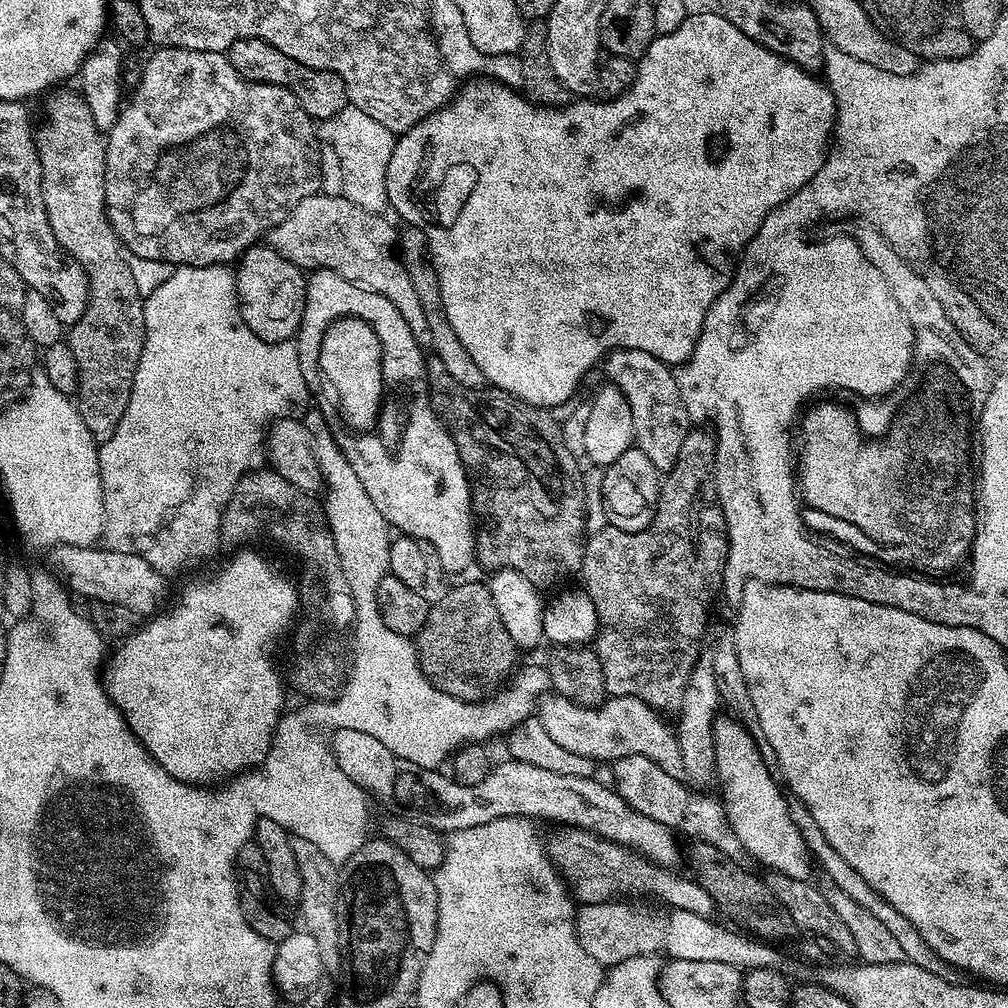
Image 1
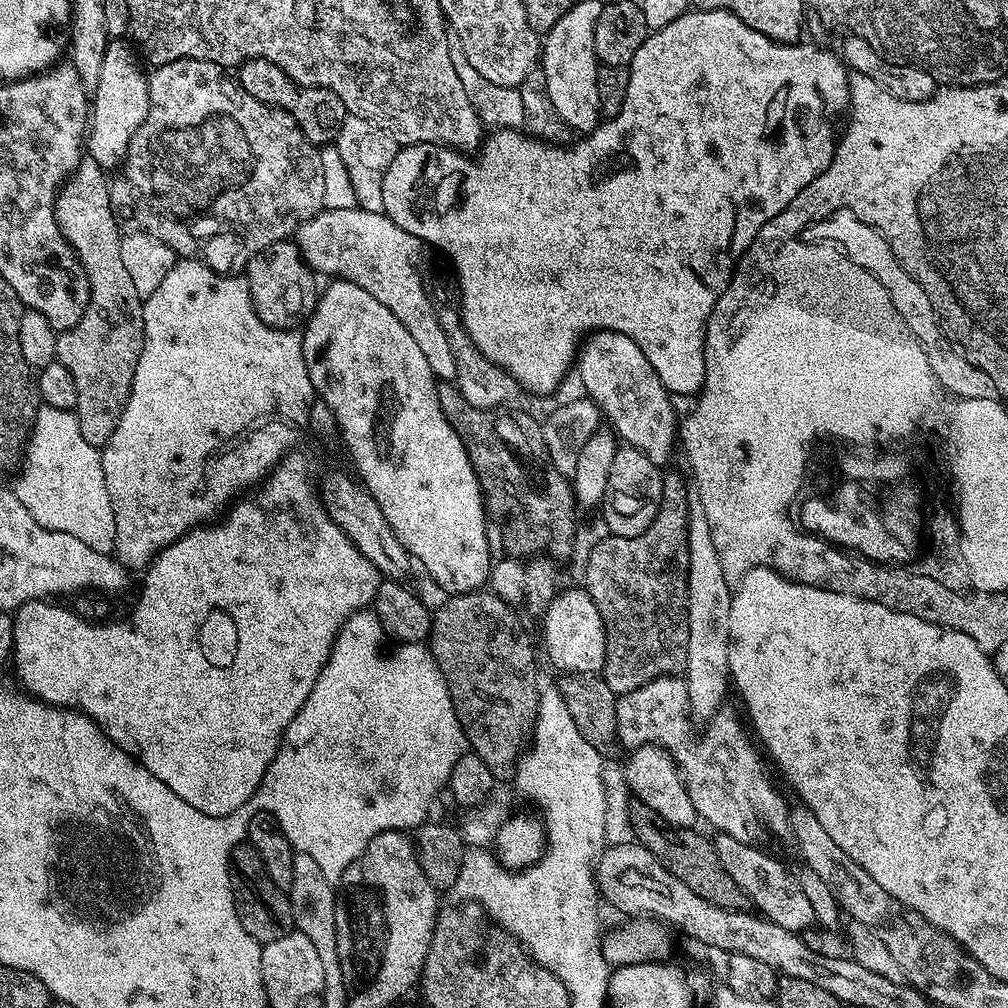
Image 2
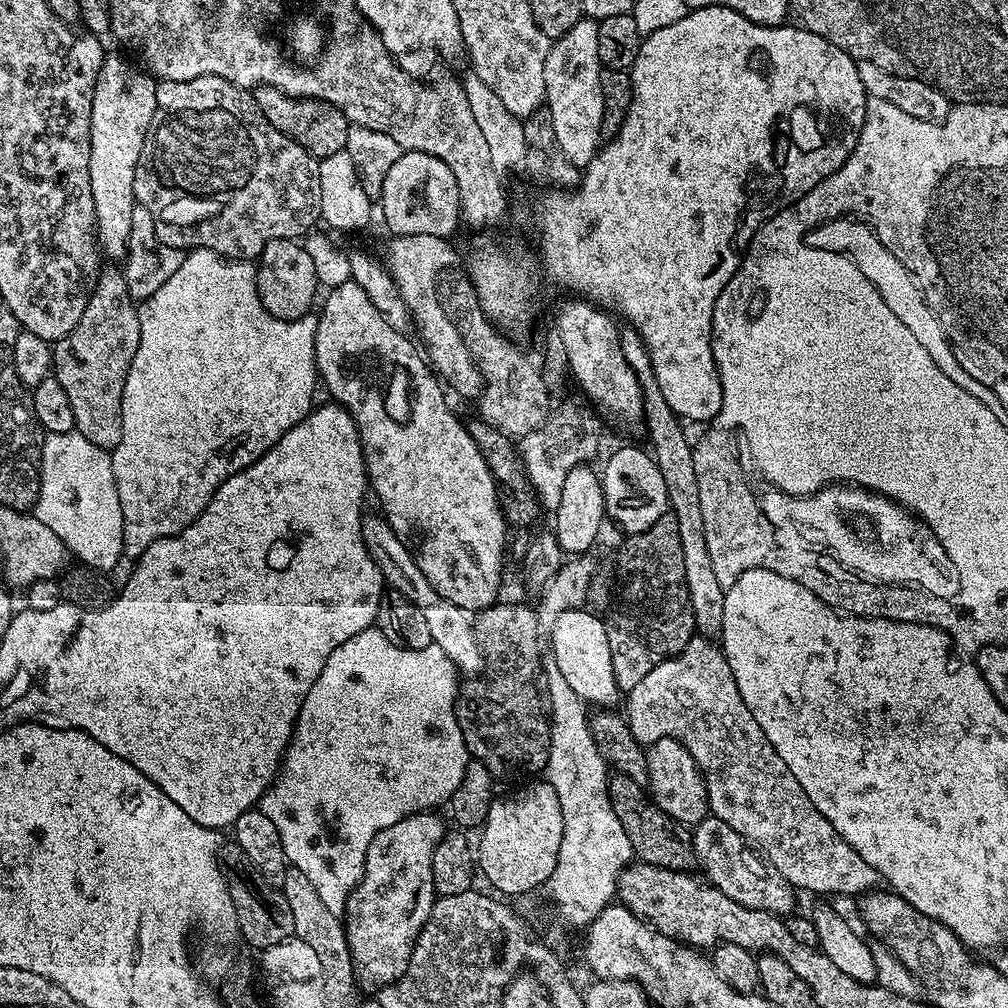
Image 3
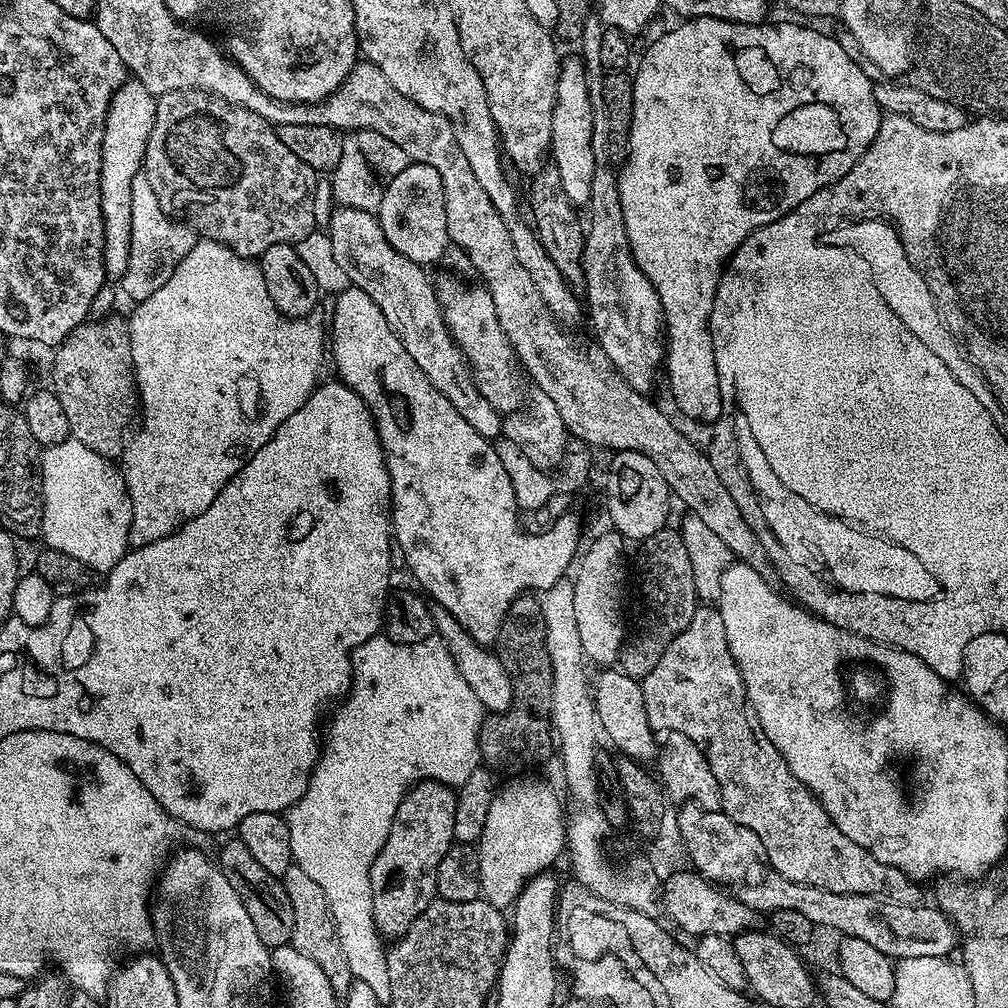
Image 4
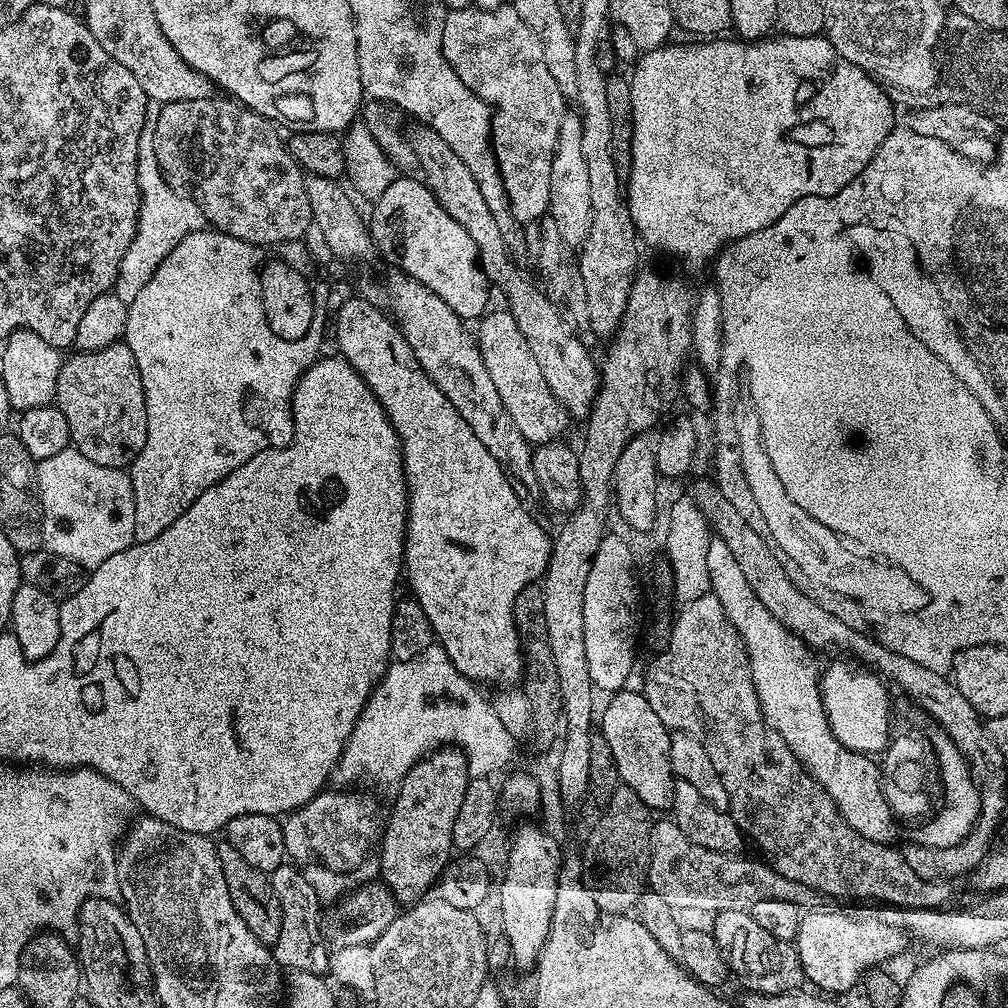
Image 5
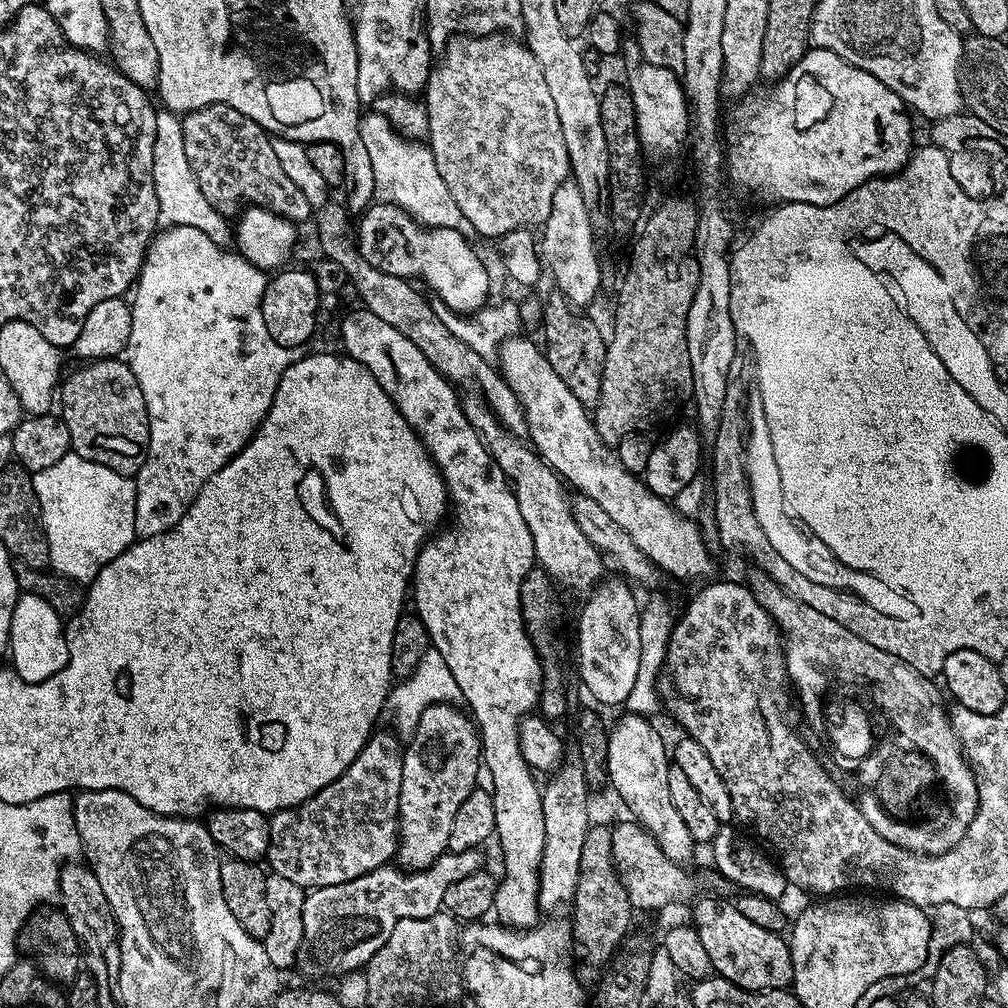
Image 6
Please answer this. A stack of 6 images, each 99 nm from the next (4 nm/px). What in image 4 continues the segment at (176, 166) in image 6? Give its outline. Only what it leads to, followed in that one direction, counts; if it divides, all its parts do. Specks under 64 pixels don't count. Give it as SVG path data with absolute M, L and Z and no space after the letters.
M146 175L134 177L131 187L129 266L119 282L119 291L124 291L132 302L150 298L150 294L156 293L170 279L170 274L174 274L178 262L182 262L182 258L194 250L197 239L198 233L190 225L173 220L166 214L166 210L162 210L158 194L154 194Z

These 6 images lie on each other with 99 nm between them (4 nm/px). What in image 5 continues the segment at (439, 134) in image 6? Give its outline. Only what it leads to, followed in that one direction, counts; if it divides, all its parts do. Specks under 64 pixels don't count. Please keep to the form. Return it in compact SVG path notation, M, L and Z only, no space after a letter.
M503 5L499 9L479 9L479 8L457 8L451 9L445 13L444 29L442 30L442 54L446 58L448 65L455 70L458 78L462 78L462 82L474 94L478 94L491 107L492 114L492 150L496 153L496 164L500 167L502 174L502 182L504 189L508 195L508 201L512 207L514 218L518 218L520 223L525 226L535 225L537 222L545 219L548 211L548 203L550 202L550 170L554 166L554 154L558 146L558 132L562 130L562 118L566 115L566 97L560 91L558 82L554 82L554 74L550 74L550 66L546 66L546 54L542 50L542 42L538 42L538 38L534 34L534 30L530 30L530 26L526 26L510 5Z

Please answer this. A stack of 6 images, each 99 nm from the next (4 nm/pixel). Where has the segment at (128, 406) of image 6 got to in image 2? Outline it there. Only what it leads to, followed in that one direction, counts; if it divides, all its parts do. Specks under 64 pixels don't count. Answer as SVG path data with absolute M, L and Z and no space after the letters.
M84 158L73 167L56 196L56 221L86 270L90 298L76 325L57 335L55 359L66 366L74 378L74 387L78 390L74 411L82 438L95 448L103 449L114 430L118 430L122 418L122 412L118 410L122 410L120 404L126 404L122 402L122 398L126 398L124 394L130 394L126 386L132 386L128 378L134 378L130 372L134 372L142 354L144 305L138 290L134 290L134 278L130 278L122 263L122 228L116 225L118 217L112 211L110 182L98 162Z

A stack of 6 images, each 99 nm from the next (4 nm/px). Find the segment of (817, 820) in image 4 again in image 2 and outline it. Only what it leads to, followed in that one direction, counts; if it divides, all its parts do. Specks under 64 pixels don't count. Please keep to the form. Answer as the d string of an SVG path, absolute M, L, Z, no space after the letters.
M660 676L617 699L616 734L621 745L628 750L647 744L665 748L684 777L697 817L703 823L705 820L710 827L717 828L717 833L738 838L738 842L759 845L767 828L772 832L789 831L790 804L776 789L768 773L770 764L765 753L750 735L741 713L737 712L731 706L721 708L707 721L705 728L708 729L701 736L696 736L688 710L687 683L680 676Z

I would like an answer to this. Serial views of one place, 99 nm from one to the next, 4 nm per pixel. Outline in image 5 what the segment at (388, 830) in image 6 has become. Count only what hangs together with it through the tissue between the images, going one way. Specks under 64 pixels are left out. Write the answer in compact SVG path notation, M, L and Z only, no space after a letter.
M325 790L319 792L310 802L306 802L301 808L296 809L294 812L287 813L283 817L282 823L284 826L284 855L289 861L295 862L300 866L308 866L315 862L317 865L323 866L325 868L332 869L333 872L342 872L345 874L351 873L351 868L359 869L363 865L364 861L369 859L371 850L373 851L374 845L378 840L378 833L382 828L382 816L379 816L380 804L371 796L368 792L356 792L360 790L340 790L344 792L331 792L331 790Z

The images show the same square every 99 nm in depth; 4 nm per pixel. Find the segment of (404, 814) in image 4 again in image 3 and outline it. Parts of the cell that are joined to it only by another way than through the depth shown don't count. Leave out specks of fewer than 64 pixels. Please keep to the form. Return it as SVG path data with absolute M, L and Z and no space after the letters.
M432 810L415 812L402 818L402 822L394 822L394 826L386 826L386 830L374 834L374 842L370 842L370 850L366 850L364 877L350 894L348 905L342 913L344 933L348 939L352 965L361 989L379 990L388 985L395 985L404 977L418 934L426 918L430 918L430 910L438 898L434 886L432 859L434 850L438 842L442 842L446 831L443 818L436 815L440 814Z

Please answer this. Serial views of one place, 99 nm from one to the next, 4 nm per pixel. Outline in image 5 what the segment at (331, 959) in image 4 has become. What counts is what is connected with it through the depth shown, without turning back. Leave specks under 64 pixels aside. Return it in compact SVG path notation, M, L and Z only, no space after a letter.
M288 862L280 864L278 870L271 872L270 879L274 894L278 898L278 906L282 906L282 934L278 934L278 942L271 945L272 957L276 960L277 965L280 966L285 966L284 964L310 966L311 971L315 973L327 973L330 968L330 956L324 953L324 944L320 941L320 932L322 936L322 916L320 920L322 901L319 894L314 890L314 886L309 882L307 875L299 867L293 866Z

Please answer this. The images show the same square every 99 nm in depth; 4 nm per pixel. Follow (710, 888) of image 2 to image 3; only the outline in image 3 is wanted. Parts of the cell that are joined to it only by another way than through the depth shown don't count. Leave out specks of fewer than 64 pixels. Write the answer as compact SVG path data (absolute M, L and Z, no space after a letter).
M613 771L608 778L608 797L614 815L618 817L618 822L622 822L622 830L626 830L626 838L630 838L630 846L637 861L675 872L688 872L692 867L697 867L696 851L692 849L689 829L671 820L657 804L652 803L645 789L634 782L634 778L626 778L626 774Z

